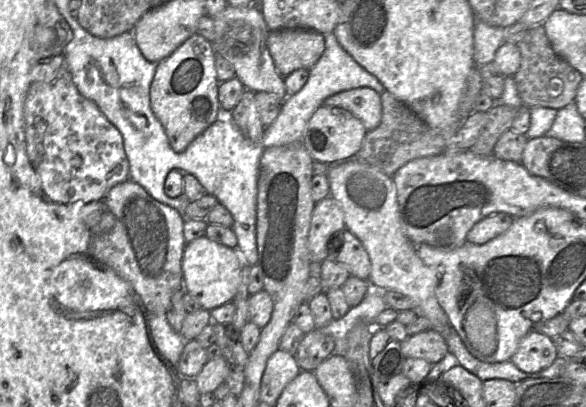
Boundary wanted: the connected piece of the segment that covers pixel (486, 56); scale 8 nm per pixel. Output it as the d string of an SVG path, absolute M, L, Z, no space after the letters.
M476 20L473 32L473 59L476 66L494 60L497 49L504 42L504 29Z

